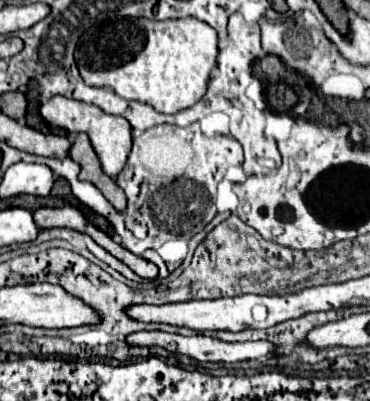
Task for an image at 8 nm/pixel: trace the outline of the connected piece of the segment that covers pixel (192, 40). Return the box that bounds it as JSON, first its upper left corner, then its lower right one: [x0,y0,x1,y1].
[75,18,217,114]

